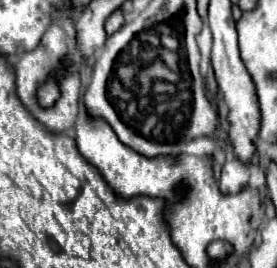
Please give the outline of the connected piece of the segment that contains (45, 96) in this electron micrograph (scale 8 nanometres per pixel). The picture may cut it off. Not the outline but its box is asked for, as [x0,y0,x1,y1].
[38,80,60,106]

